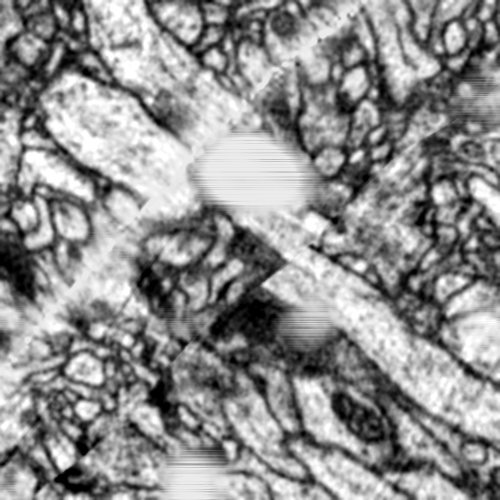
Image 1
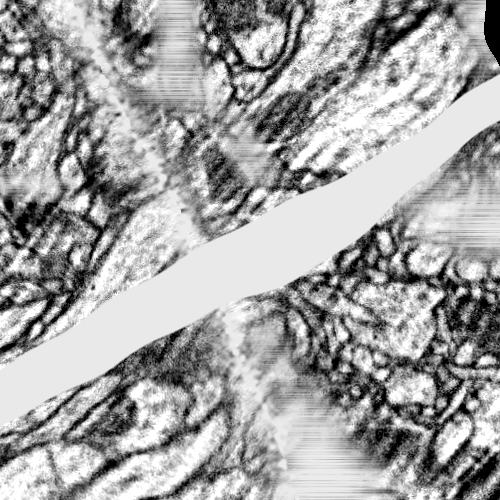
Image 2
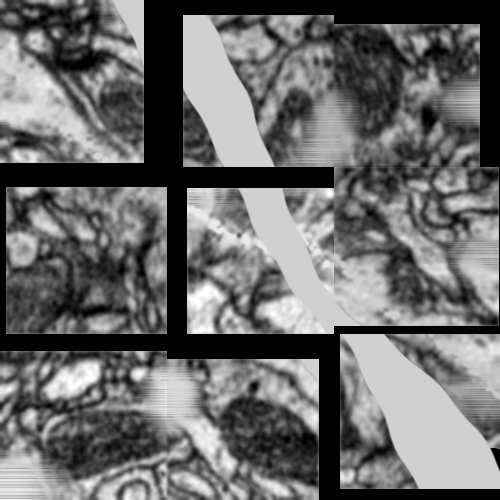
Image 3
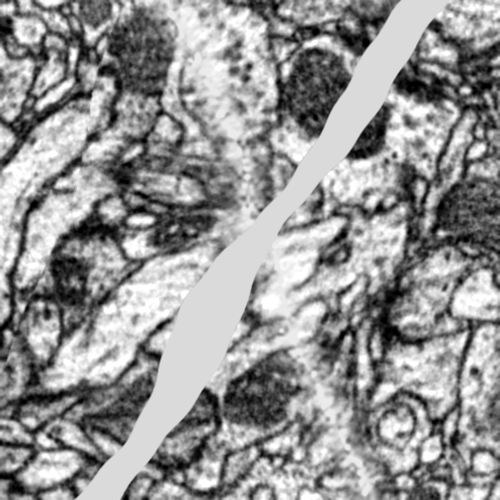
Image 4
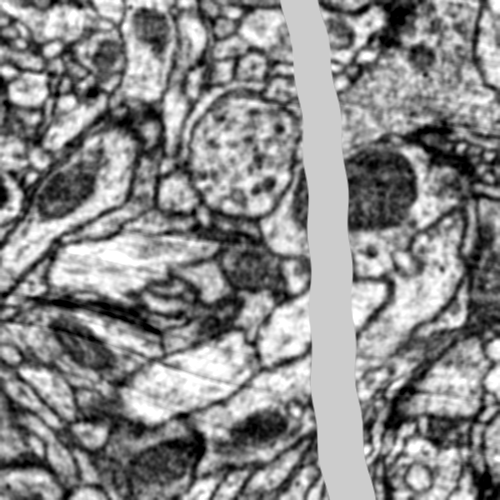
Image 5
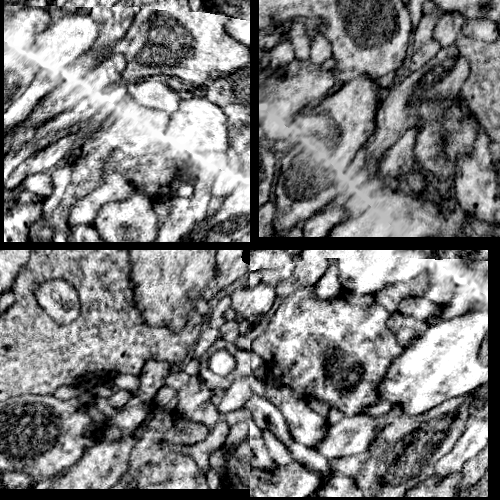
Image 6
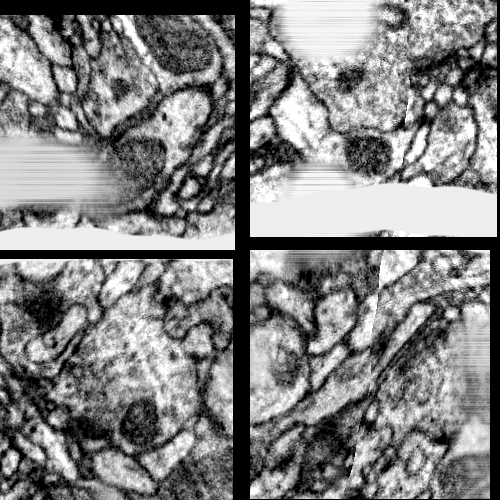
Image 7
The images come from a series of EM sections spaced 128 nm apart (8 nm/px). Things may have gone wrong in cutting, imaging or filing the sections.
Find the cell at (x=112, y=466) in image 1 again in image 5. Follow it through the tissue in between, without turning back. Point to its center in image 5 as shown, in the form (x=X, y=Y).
(x=447, y=434)

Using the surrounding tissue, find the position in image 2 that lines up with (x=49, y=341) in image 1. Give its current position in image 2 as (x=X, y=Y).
(x=433, y=356)

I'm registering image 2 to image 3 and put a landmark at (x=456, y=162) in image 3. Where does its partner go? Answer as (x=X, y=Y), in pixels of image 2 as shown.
(x=46, y=204)

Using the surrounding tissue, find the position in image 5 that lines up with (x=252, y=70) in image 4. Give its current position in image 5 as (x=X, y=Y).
(x=277, y=163)

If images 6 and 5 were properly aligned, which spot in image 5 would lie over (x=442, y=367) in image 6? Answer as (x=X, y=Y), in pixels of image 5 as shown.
(x=210, y=373)

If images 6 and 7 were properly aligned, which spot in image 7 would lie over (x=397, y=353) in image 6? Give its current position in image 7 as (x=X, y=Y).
(x=184, y=378)

